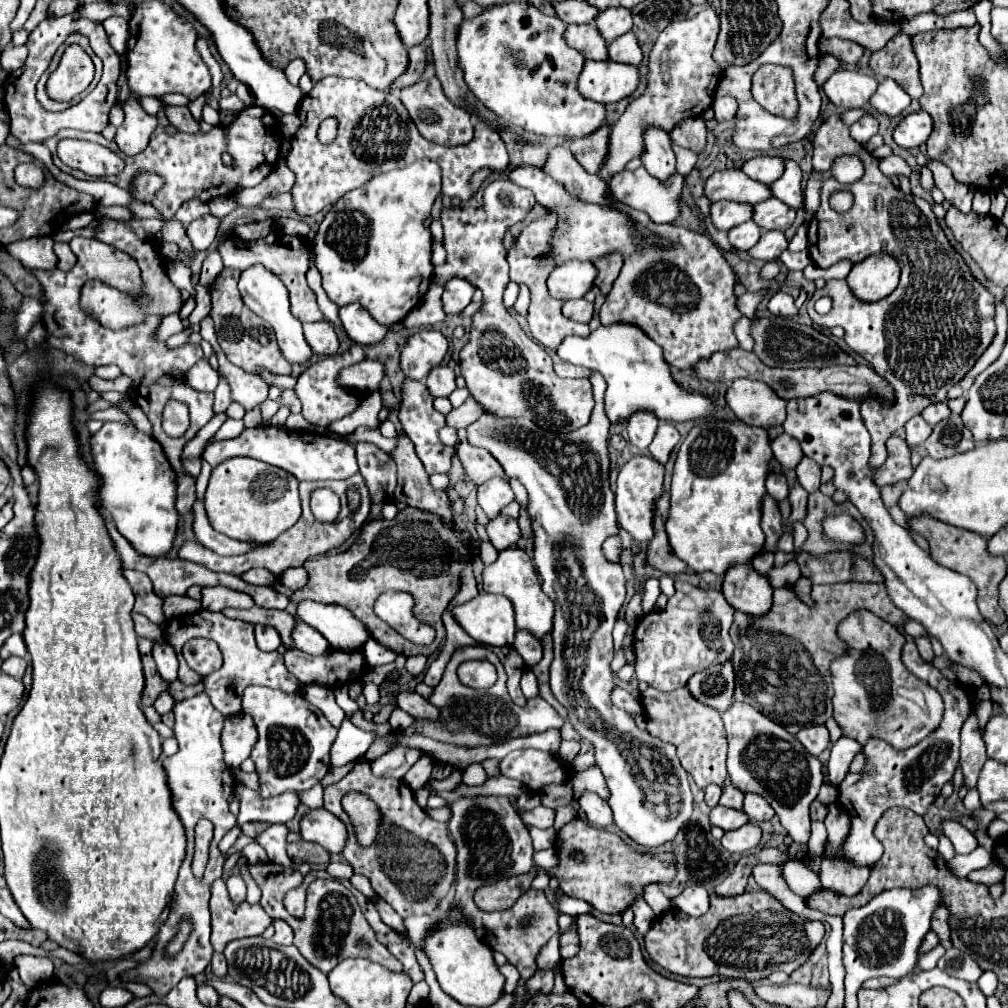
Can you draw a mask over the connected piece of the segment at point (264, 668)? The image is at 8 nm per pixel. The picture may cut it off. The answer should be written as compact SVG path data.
M200 610L196 614L186 614L186 616L176 616L168 620L168 630L164 630L166 634L166 642L174 646L178 660L180 660L180 672L178 672L178 680L182 684L194 684L198 682L198 674L188 668L184 656L182 656L182 646L190 640L190 638L210 638L218 644L222 656L224 656L224 664L220 670L208 674L208 682L206 682L206 694L210 696L214 708L224 714L224 716L232 716L240 712L240 700L242 700L242 692L246 686L250 684L258 684L258 686L268 686L268 688L278 688L284 692L296 692L298 690L298 682L294 680L294 676L290 676L290 672L284 666L284 660L278 652L274 652L274 656L268 656L266 652L262 652L256 642L254 642L254 626L242 620L230 620L226 616L222 616L220 612L210 612L210 610Z

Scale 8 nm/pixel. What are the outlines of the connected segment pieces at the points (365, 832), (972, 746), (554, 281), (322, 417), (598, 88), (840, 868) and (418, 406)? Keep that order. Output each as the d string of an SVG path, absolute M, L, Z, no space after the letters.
M348 792L342 798L342 808L350 816L358 846L372 846L378 838L382 824L382 812L378 810L378 806L362 792Z
M974 712L966 720L966 724L962 726L960 740L962 740L960 768L962 768L962 774L964 774L964 786L966 788L976 788L978 774L980 774L984 762L988 760L988 756L986 756L982 734L978 732L978 720L976 720Z
M566 262L556 266L546 284L548 292L552 298L558 300L572 300L572 298L582 298L594 284L596 278L596 268L592 262Z
M352 346L348 352L344 354L336 354L336 356L330 356L330 358L322 358L318 360L316 364L312 364L310 368L306 368L300 378L298 378L298 384L296 384L296 394L298 398L302 400L302 416L314 424L314 426L328 426L330 420L336 420L336 418L342 418L346 416L350 410L356 408L358 404L358 396L342 386L336 384L336 378L338 378L338 370L348 366L348 364L354 364L354 362L360 362L364 360L364 350L360 346Z
M586 62L578 76L578 92L582 98L610 104L630 96L638 86L638 68L606 62Z
M836 856L822 858L820 866L820 882L824 888L830 888L838 894L854 896L860 892L870 876L870 866L860 866Z
M406 378L402 382L402 402L400 402L400 410L398 410L398 420L400 420L406 436L412 440L414 450L416 450L420 462L424 464L424 470L428 474L450 472L454 448L448 448L438 440L438 430L444 426L444 416L434 410L432 398L428 396L428 388L426 388L424 382L410 380L410 378Z

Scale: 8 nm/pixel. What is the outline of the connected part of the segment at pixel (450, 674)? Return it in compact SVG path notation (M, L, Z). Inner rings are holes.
M460 646L458 650L454 650L446 672L440 680L440 684L434 688L434 694L430 696L430 702L442 708L442 722L438 724L430 724L424 720L416 720L414 728L406 730L406 734L410 732L422 732L434 740L440 742L452 742L458 746L488 746L488 744L502 744L510 738L518 738L518 736L530 736L536 732L544 732L548 728L562 728L562 718L558 716L558 712L540 696L530 698L526 702L524 708L516 706L506 690L506 672L502 662L498 660L498 656L494 652L490 652L484 646ZM464 660L490 660L496 670L498 670L498 680L490 690L474 690L468 688L464 684L460 684L456 670Z

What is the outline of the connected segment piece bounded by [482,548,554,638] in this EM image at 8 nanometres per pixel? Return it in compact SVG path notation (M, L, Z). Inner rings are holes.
M504 548L498 552L498 560L490 566L484 566L482 570L482 586L490 594L502 594L512 600L516 610L516 626L530 630L534 636L542 638L552 628L552 616L554 616L554 604L550 598L542 592L538 574L534 570L534 564L530 556L520 548Z

